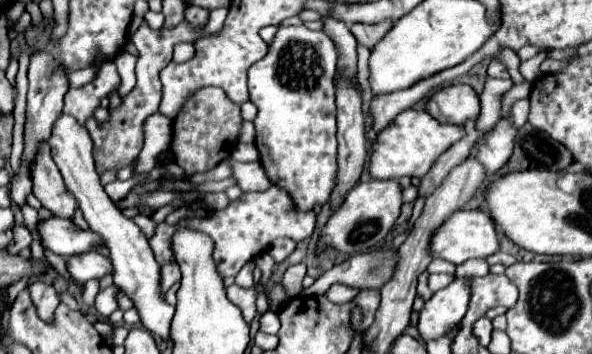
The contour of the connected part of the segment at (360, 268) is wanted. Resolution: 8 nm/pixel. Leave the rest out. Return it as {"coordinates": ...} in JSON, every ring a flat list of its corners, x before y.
{"coordinates":[[370,251,362,255,352,255,344,263,334,265,326,273,322,273,312,287,302,289,300,295,320,297,332,283,344,283,356,289,376,289,376,285,384,285,384,279,390,277,396,263,396,251]]}

